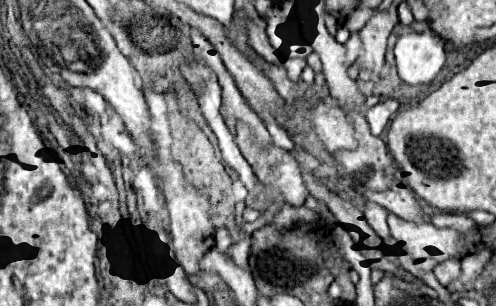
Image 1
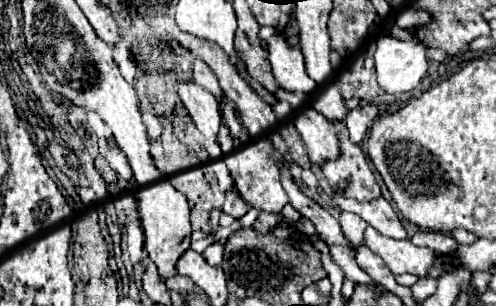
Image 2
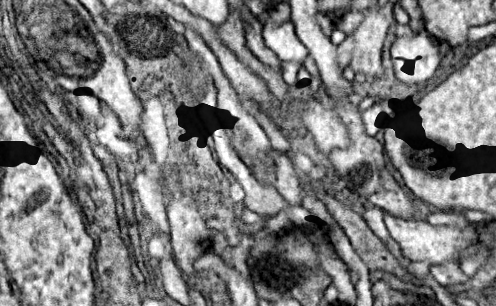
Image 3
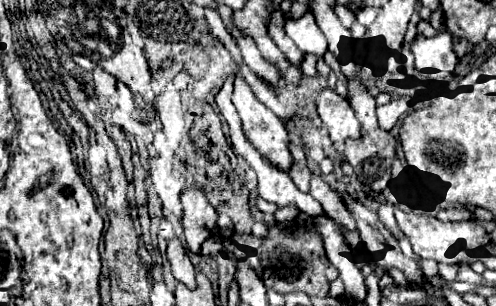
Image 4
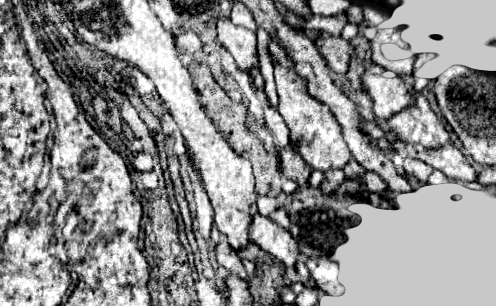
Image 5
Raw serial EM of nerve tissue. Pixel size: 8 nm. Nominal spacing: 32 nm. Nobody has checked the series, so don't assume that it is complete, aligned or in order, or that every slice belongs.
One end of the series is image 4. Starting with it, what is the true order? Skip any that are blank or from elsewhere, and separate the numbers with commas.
4, 3, 1, 2, 5

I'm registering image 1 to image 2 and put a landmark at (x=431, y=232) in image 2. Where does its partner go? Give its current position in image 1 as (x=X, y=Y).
(x=453, y=215)

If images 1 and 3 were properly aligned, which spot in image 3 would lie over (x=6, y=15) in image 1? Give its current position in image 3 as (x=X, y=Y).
(x=2, y=20)

